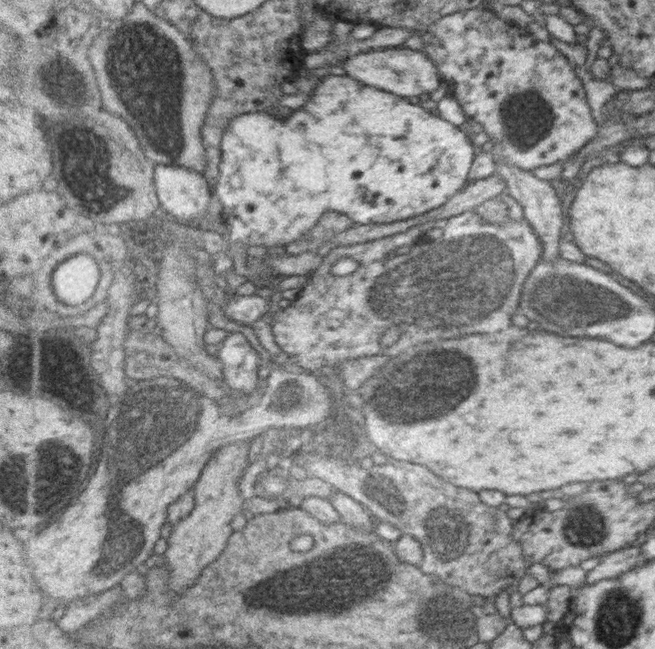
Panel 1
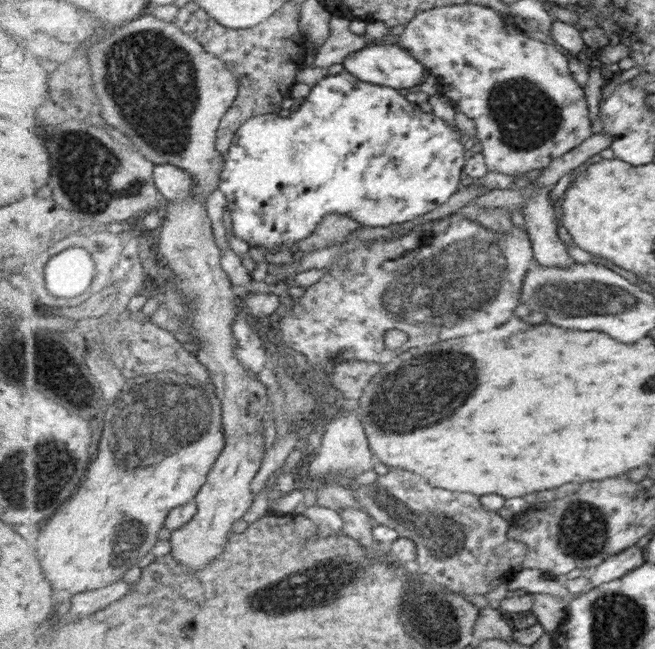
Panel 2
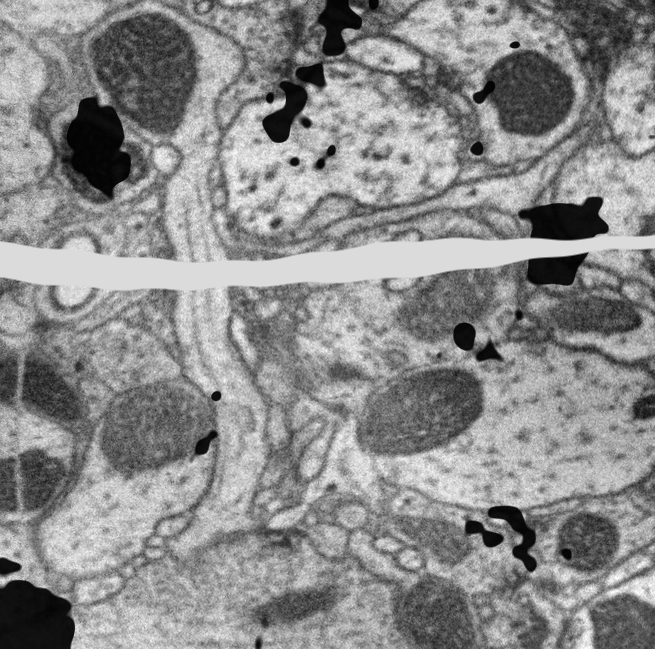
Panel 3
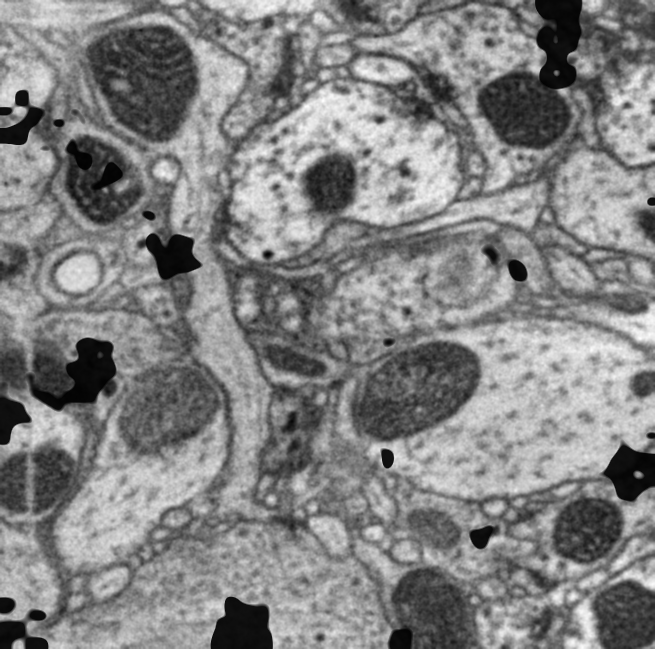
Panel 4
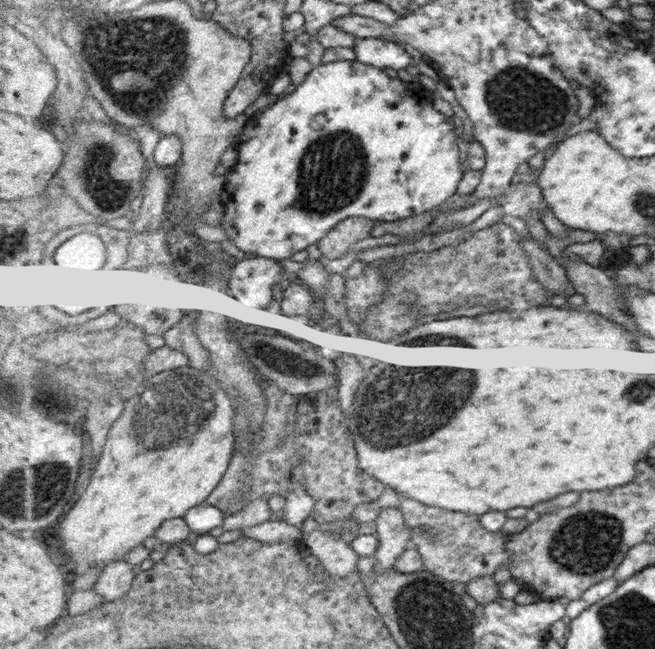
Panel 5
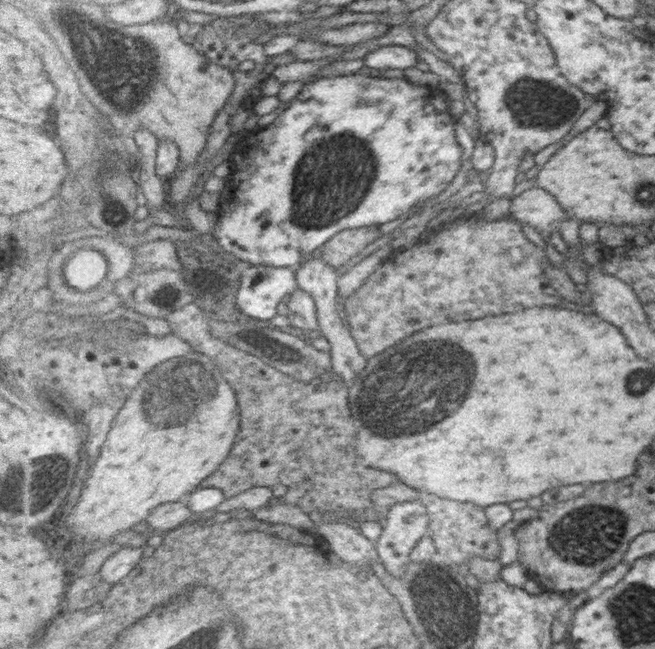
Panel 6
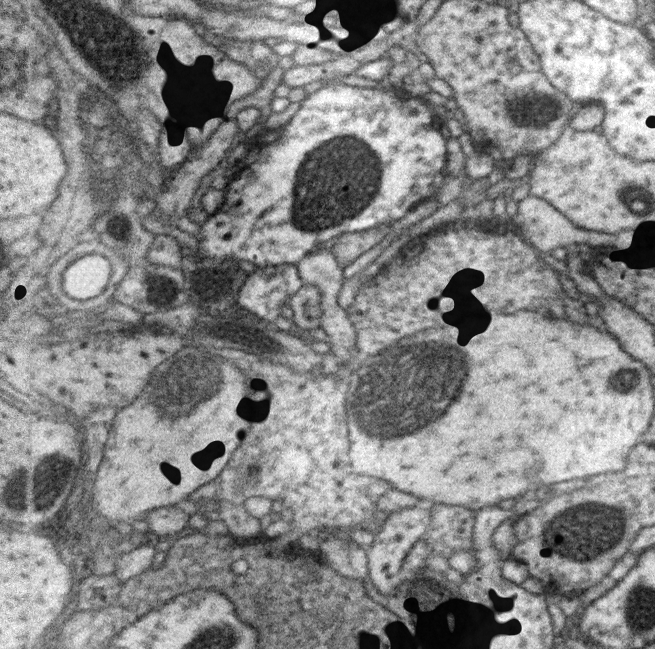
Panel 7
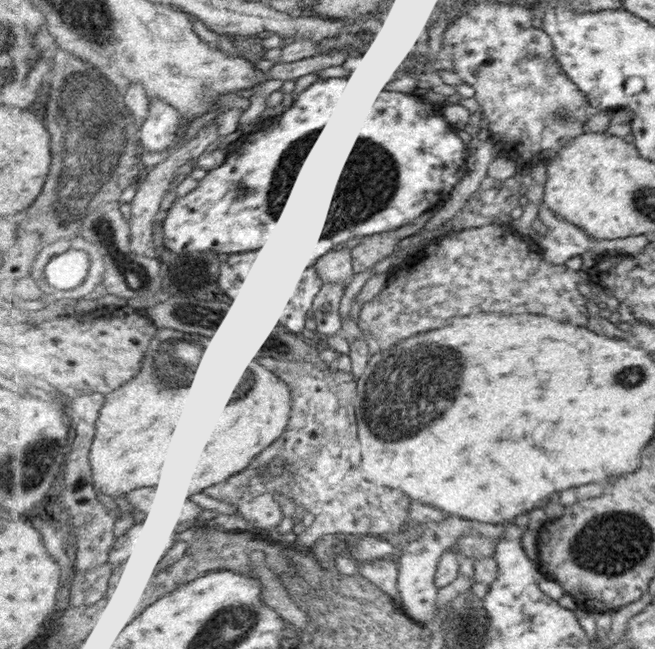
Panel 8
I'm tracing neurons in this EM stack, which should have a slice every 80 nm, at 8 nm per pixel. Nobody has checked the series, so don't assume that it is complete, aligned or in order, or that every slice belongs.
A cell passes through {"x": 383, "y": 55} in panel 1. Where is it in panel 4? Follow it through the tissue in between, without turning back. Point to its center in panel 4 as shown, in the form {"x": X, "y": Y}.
{"x": 377, "y": 69}

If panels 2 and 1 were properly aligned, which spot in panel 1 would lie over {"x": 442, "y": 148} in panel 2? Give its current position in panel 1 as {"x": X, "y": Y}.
{"x": 449, "y": 151}

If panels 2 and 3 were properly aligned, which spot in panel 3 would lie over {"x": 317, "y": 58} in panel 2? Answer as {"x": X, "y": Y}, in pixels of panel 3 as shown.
{"x": 317, "y": 41}

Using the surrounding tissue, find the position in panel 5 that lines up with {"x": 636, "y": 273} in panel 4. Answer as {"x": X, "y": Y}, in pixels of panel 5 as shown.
{"x": 637, "y": 263}

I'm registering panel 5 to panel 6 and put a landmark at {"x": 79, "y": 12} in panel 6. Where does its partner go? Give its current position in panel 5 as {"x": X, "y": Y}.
{"x": 80, "y": 0}

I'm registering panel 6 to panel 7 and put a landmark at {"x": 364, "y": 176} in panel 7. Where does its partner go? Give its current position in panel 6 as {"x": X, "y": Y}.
{"x": 364, "y": 172}

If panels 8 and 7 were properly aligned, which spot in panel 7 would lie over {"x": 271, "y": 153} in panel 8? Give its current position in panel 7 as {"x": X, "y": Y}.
{"x": 289, "y": 164}

